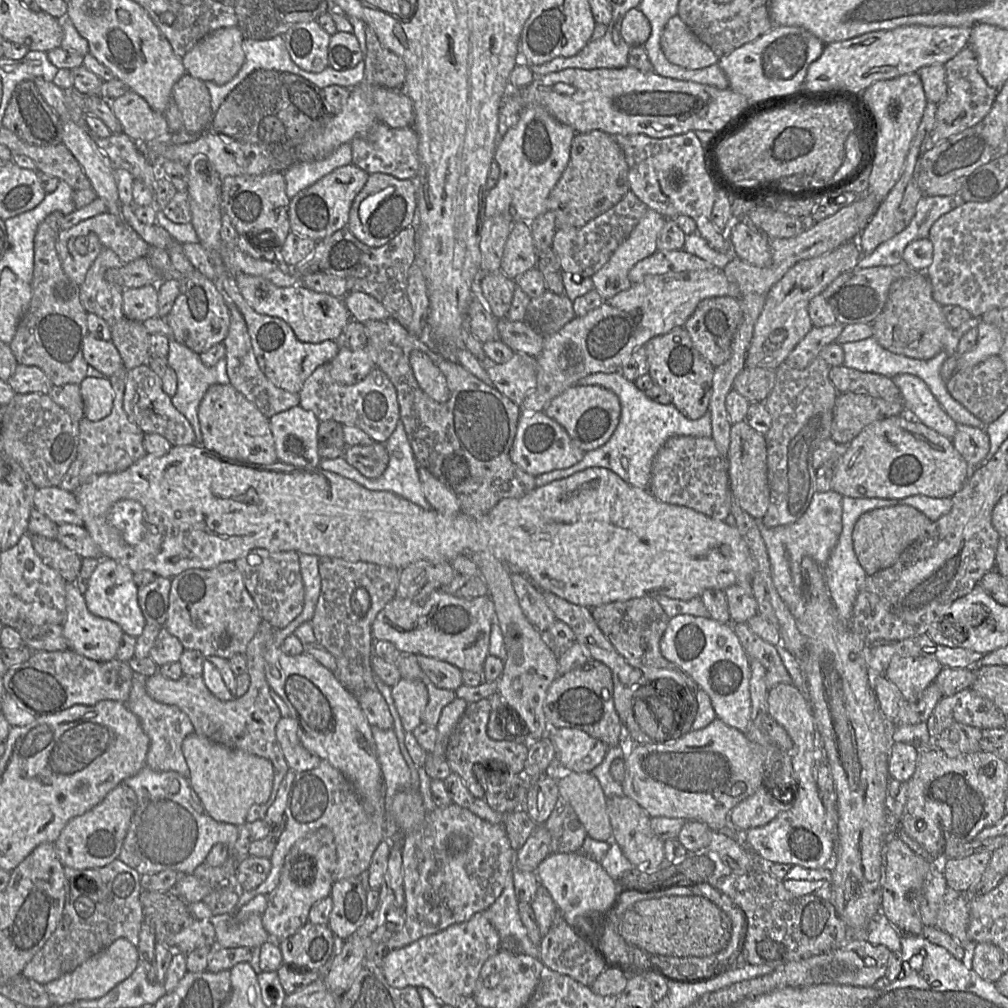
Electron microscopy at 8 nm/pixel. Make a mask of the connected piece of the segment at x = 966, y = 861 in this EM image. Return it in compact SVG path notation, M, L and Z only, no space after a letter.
M975 852L962 858L948 859L943 875L948 886L957 892L967 892L985 872L992 852Z

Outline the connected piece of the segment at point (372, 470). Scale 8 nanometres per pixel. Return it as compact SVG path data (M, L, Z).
M378 442L366 446L347 447L343 457L348 464L369 479L381 477L389 463L389 455L384 444Z

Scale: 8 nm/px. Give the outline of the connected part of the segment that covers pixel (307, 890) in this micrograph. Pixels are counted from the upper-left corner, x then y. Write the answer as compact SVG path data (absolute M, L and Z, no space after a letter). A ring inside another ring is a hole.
M327 827L319 828L291 847L285 857L279 884L261 915L270 940L280 942L308 923L309 911L314 903L330 895L334 884L332 872L336 861L334 836Z

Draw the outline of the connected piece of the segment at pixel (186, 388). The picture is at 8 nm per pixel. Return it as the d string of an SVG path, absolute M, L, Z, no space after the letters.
M174 339L169 341L167 356L169 366L175 371L178 379L176 394L172 397L173 406L190 422L196 435L196 445L202 445L202 433L199 422L199 407L208 389L215 384L226 385L230 383L227 375L227 362L223 358L213 367L205 366L200 354L178 343Z

